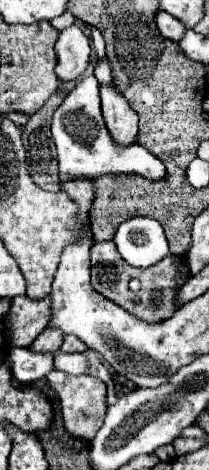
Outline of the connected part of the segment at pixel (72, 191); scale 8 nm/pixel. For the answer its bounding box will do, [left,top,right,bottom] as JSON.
[61,177,95,225]

